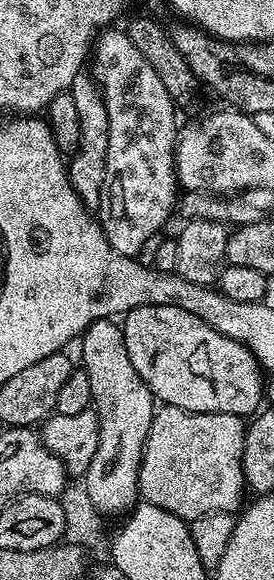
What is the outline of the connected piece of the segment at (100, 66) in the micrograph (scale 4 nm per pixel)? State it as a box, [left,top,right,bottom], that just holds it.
[93,29,181,256]

